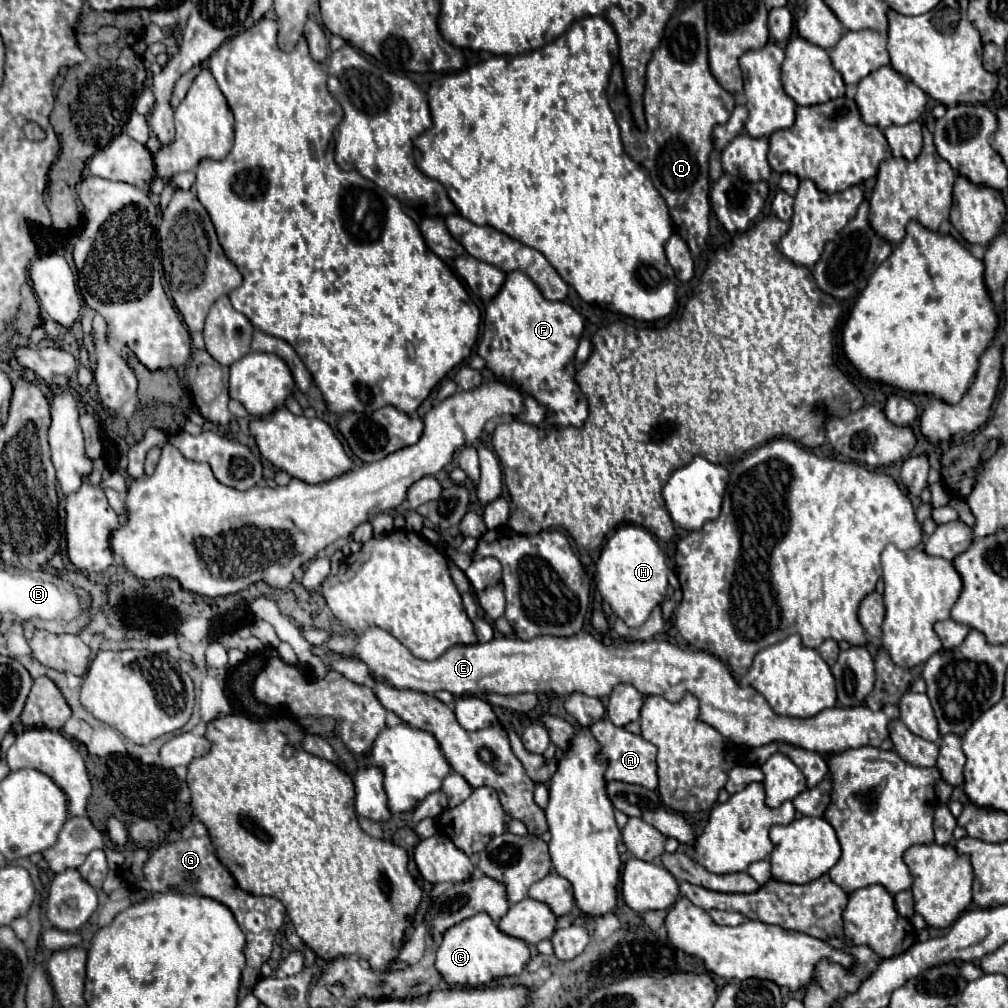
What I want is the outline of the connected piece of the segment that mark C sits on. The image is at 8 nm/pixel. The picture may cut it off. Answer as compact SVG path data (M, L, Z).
M479 912L451 926L443 934L443 942L437 950L435 966L439 968L439 972L443 972L447 984L477 988L477 986L491 984L491 980L495 978L519 974L527 962L529 962L529 944L521 938L513 938L501 932L487 912Z

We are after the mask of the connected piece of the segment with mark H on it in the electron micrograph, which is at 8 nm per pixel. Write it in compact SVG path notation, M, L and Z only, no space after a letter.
M627 524L617 528L615 534L605 542L601 558L597 560L595 586L603 600L627 626L639 626L647 620L651 610L665 600L667 576L669 568L665 554L661 552L655 538L645 528Z

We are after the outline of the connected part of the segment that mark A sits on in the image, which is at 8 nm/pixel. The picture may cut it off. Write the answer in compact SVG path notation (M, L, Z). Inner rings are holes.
M599 720L589 730L597 738L597 742L603 746L601 758L609 762L607 772L605 772L605 778L609 782L619 780L619 782L627 782L627 784L639 784L649 790L657 788L657 764L655 764L657 748L651 742L647 742L643 736L631 734L625 728L615 726L611 720Z

